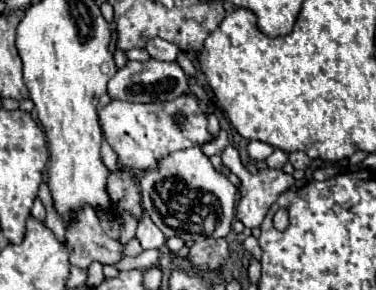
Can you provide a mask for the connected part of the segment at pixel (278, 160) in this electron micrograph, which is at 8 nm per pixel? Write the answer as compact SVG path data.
M275 149L267 159L265 159L267 167L273 167L273 169L281 169L285 163L287 163L287 153L281 151L281 149Z

